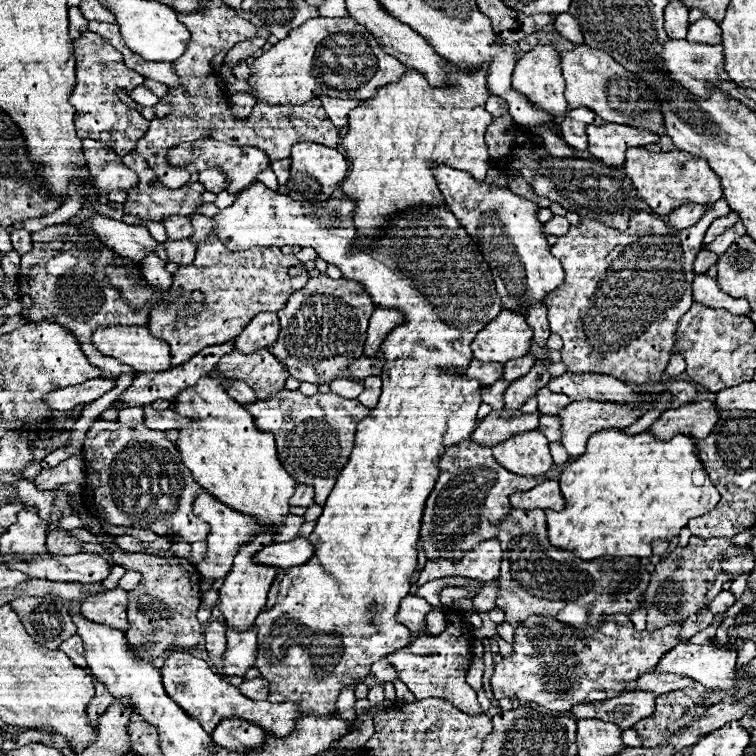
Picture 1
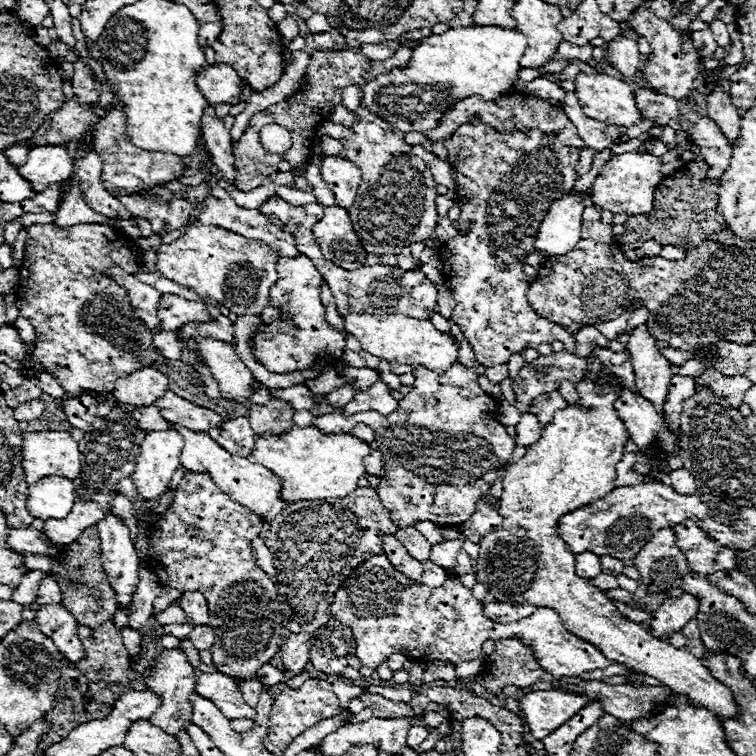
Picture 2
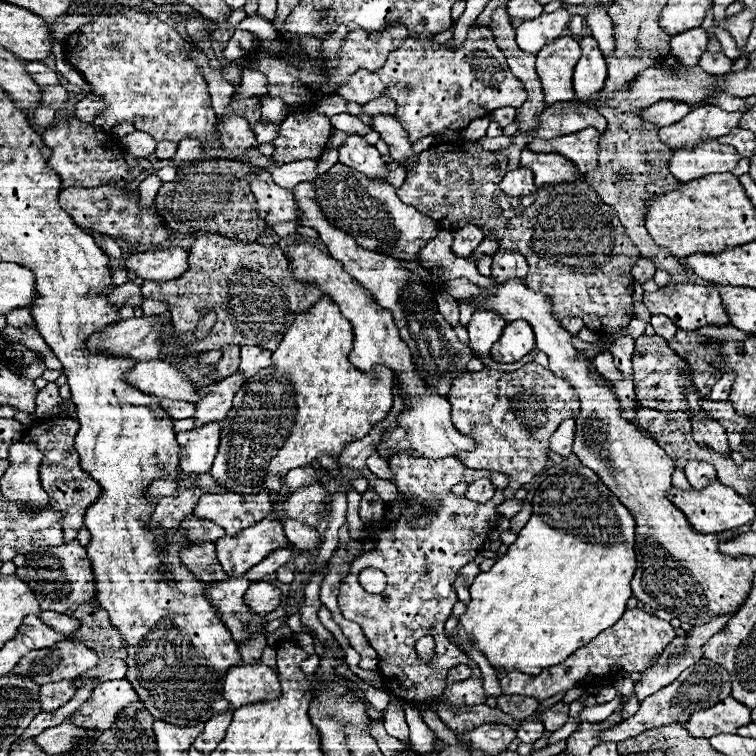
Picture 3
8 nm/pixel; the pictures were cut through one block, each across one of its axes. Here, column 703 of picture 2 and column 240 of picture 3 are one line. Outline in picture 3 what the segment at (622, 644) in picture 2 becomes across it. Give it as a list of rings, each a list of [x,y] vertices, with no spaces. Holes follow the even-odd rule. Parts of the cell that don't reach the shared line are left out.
[[[260,660],[232,666],[224,676],[224,698],[234,708],[250,704],[252,700],[272,700],[276,696],[280,696],[278,676]]]

